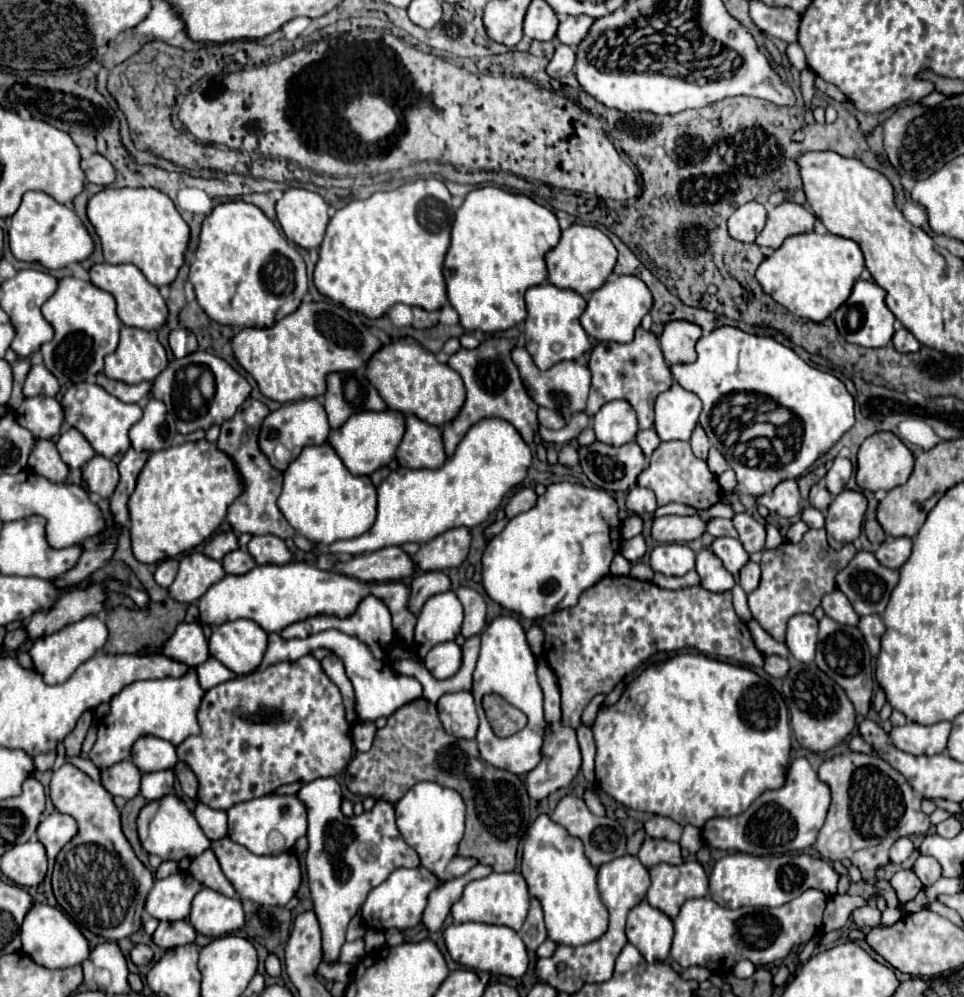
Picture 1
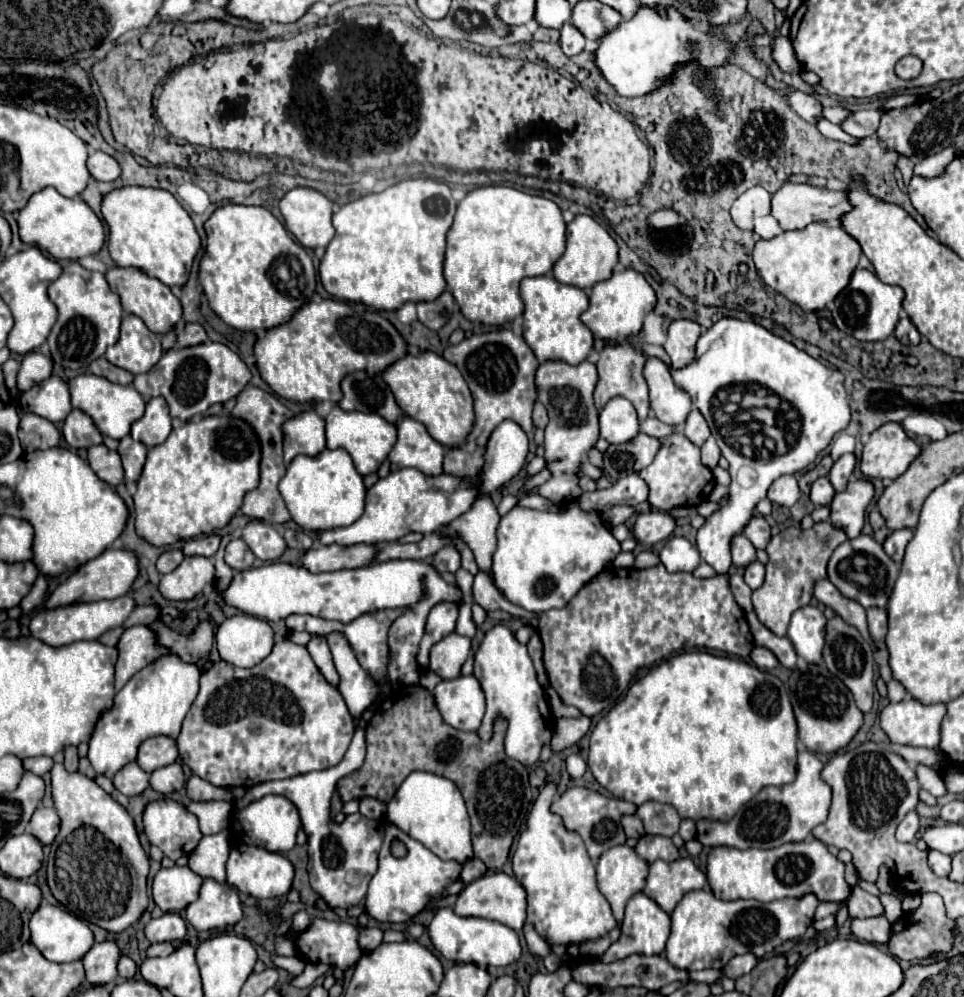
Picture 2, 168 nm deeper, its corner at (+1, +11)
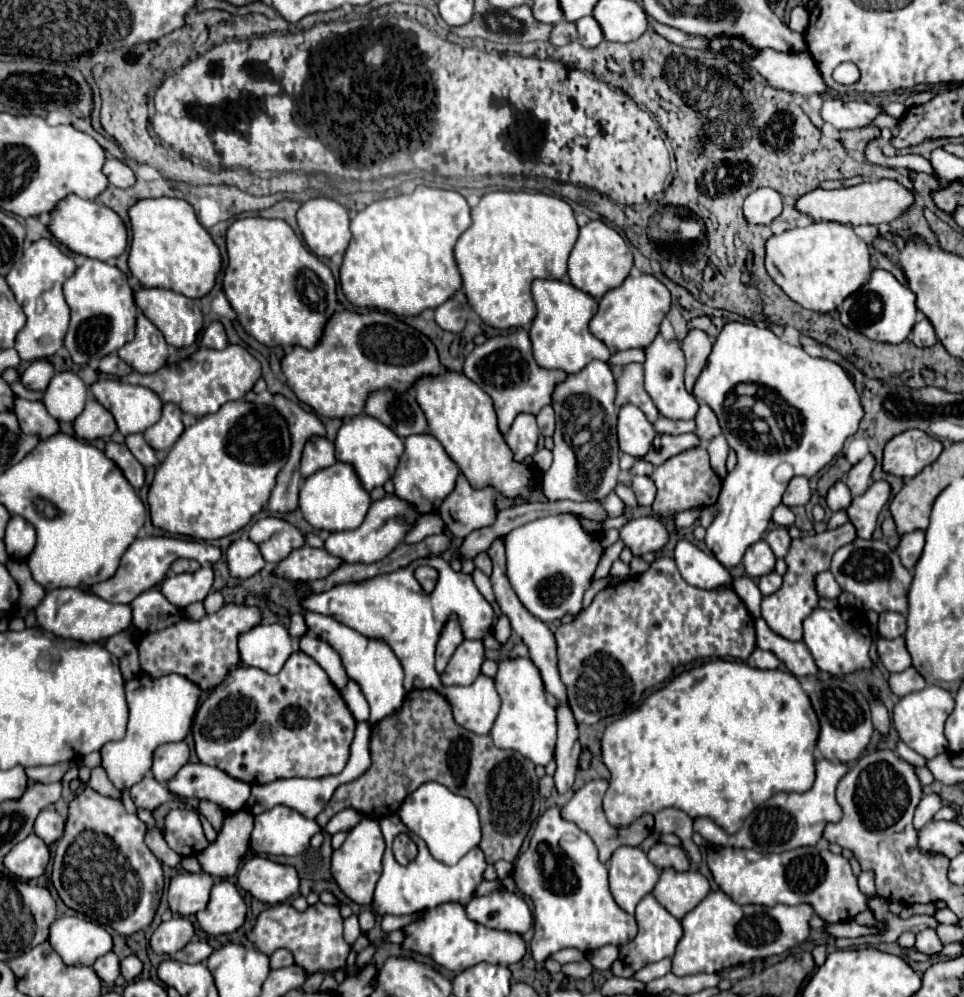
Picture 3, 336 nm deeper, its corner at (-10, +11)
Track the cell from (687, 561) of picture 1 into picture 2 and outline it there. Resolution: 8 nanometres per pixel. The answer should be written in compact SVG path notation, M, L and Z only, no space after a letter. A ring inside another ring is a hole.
M674 536L660 550L660 560L668 572L694 572L700 564L700 554L686 538Z

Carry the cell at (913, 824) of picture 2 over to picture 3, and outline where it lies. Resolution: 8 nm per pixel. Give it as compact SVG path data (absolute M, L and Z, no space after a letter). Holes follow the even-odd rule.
M927 794L921 798L917 810L915 810L915 818L913 818L913 828L921 830L927 822L931 822L931 818L935 816L935 812L941 808L941 800L937 794Z

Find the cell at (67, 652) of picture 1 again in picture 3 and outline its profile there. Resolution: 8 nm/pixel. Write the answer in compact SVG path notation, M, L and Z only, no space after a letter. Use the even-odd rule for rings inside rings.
M57 588L47 592L43 602L35 610L35 616L37 616L37 624L43 630L77 642L101 642L117 632L127 630L133 622L129 604L113 604L113 602L101 600L99 596L87 594L79 588Z

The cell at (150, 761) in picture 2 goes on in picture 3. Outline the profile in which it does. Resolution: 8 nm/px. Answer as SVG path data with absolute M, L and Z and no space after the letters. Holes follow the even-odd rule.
M167 742L161 744L153 754L153 776L163 784L171 780L179 768L189 760L189 746L185 742Z

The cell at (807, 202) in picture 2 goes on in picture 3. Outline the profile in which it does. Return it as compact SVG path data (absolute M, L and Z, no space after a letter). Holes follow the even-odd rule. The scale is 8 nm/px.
M873 180L873 182L863 182L857 186L849 188L839 188L839 190L823 190L815 188L795 200L795 208L813 218L815 222L841 222L849 226L859 226L859 224L883 224L883 222L893 222L897 216L901 216L915 200L915 192L903 188L895 180Z

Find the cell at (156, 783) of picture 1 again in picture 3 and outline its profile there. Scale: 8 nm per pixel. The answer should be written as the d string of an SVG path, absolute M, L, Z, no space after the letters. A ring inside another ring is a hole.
M187 762L169 782L169 790L185 796L185 798L199 798L199 800L211 800L223 810L237 812L245 808L245 802L249 798L251 786L233 780L219 768L209 768L205 764L191 764Z

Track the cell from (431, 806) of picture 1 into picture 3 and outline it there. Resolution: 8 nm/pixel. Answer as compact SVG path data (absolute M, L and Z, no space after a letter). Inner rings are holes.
M439 782L421 784L413 792L413 796L409 794L405 798L397 814L411 832L415 832L419 838L425 840L429 852L445 864L455 864L461 856L465 856L469 850L479 846L481 824L475 804L465 796L453 794L447 786Z

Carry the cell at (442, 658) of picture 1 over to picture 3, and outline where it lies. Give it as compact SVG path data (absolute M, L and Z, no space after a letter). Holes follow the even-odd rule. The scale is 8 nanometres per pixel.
M463 640L453 652L445 672L441 674L441 682L445 686L471 684L481 672L481 662L483 662L483 642Z

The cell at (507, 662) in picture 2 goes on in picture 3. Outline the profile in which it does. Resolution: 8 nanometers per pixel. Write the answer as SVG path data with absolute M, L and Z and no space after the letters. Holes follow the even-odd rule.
M503 658L495 676L495 686L501 696L501 712L491 728L491 738L499 748L521 752L535 766L547 766L555 754L557 742L557 716L555 708L547 704L545 686L539 668L531 658Z

